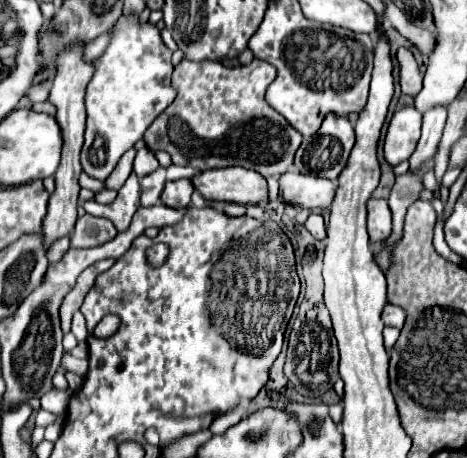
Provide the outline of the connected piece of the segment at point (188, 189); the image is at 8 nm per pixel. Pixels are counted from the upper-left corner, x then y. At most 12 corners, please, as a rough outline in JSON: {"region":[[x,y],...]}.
{"region":[[189,180],[165,184],[161,202],[169,208],[187,208],[193,186]]}

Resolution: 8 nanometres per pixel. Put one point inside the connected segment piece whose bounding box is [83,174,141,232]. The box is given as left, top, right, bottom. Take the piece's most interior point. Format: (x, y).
(120, 212)

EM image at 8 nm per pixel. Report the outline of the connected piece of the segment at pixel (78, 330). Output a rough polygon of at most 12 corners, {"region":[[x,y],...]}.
{"region":[[81,312],[73,314],[73,334],[79,348],[85,350],[85,318]]}

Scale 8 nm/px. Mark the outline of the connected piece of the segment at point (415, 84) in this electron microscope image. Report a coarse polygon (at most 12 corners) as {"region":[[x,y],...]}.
{"region":[[407,48],[397,50],[401,90],[417,96],[423,74]]}

